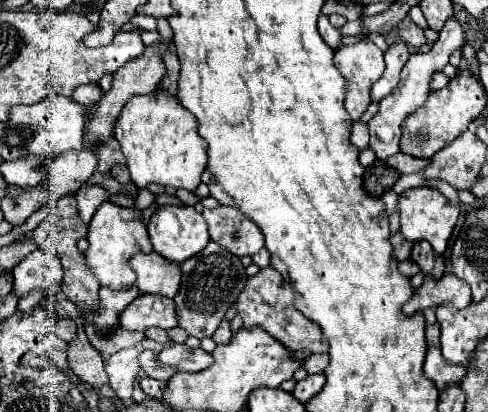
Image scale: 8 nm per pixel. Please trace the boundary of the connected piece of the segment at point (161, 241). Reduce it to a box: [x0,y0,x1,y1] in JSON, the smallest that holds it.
[148,204,210,264]

